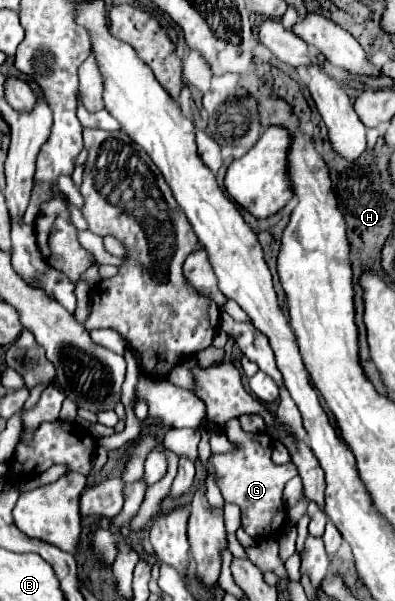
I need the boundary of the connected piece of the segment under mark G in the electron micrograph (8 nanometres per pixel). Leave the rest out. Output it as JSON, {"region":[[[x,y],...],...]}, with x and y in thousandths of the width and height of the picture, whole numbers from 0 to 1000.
{"region":[[[587,696],[582,702],[572,702],[572,709],[562,712],[562,719],[603,739],[603,749],[587,752],[587,755],[552,755],[552,759],[532,759],[527,772],[522,772],[522,792],[542,792],[547,795],[547,805],[567,825],[567,835],[592,835],[613,845],[613,879],[628,892],[638,895],[684,895],[694,892],[694,882],[709,882],[724,869],[724,839],[714,835],[714,815],[724,809],[724,802],[734,795],[744,795],[754,789],[744,769],[729,769],[729,772],[694,772],[684,755],[689,755],[689,729],[673,722],[673,719],[658,719],[658,722],[633,722],[633,719],[618,719],[608,712],[608,702],[597,696]]]}

